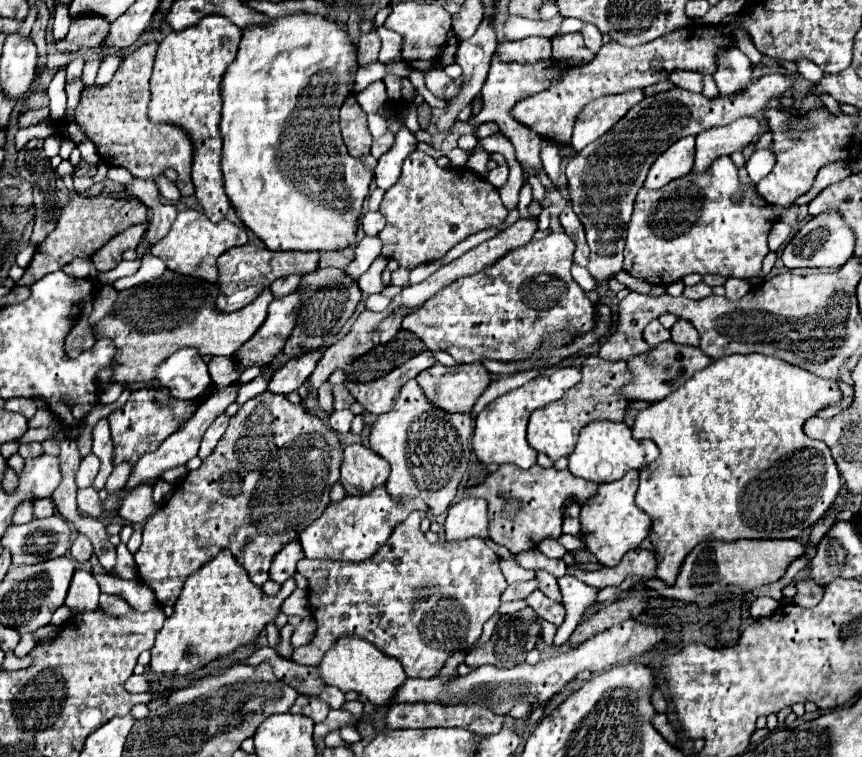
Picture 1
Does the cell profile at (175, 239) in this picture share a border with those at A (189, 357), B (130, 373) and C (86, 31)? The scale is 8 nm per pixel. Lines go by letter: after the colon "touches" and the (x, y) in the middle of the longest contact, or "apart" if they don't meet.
A: apart
B: touches (191, 276)
C: apart

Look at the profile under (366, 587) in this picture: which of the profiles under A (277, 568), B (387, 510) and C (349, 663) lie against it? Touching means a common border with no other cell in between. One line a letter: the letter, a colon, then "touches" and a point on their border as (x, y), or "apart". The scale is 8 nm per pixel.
A: touches (297, 563)
B: touches (375, 551)
C: touches (368, 641)

